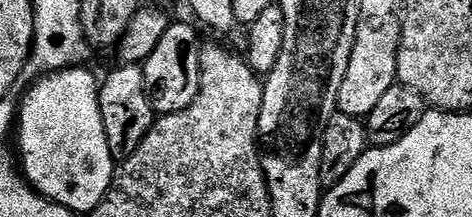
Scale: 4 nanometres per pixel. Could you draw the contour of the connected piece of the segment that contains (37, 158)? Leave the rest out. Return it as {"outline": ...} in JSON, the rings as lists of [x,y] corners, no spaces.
{"outline":[[[82,66],[69,67],[65,71],[40,78],[36,82],[39,84],[24,97],[23,107],[21,103],[17,111],[17,155],[21,160],[22,170],[35,171],[34,186],[49,193],[50,198],[56,201],[64,198],[63,191],[106,192],[111,184],[111,175],[108,173],[114,172],[117,166],[116,160],[109,153],[109,141],[105,137],[105,125],[101,121],[100,84],[97,79],[95,83],[94,77],[83,70],[87,69]]]}

